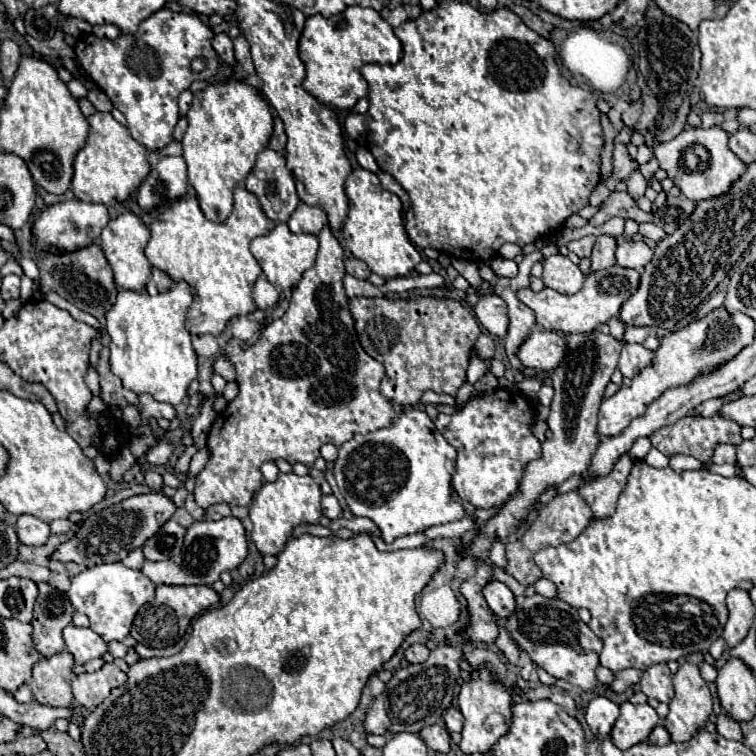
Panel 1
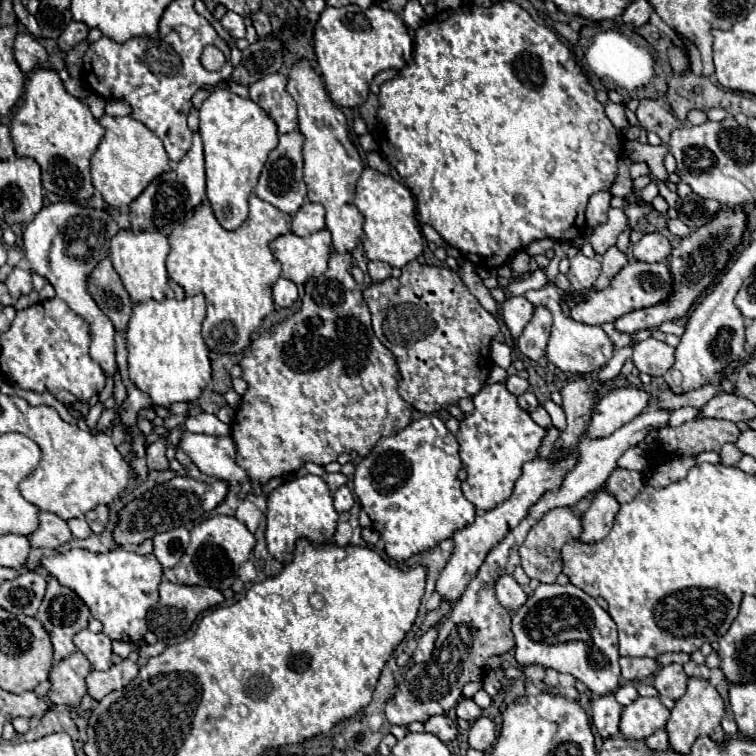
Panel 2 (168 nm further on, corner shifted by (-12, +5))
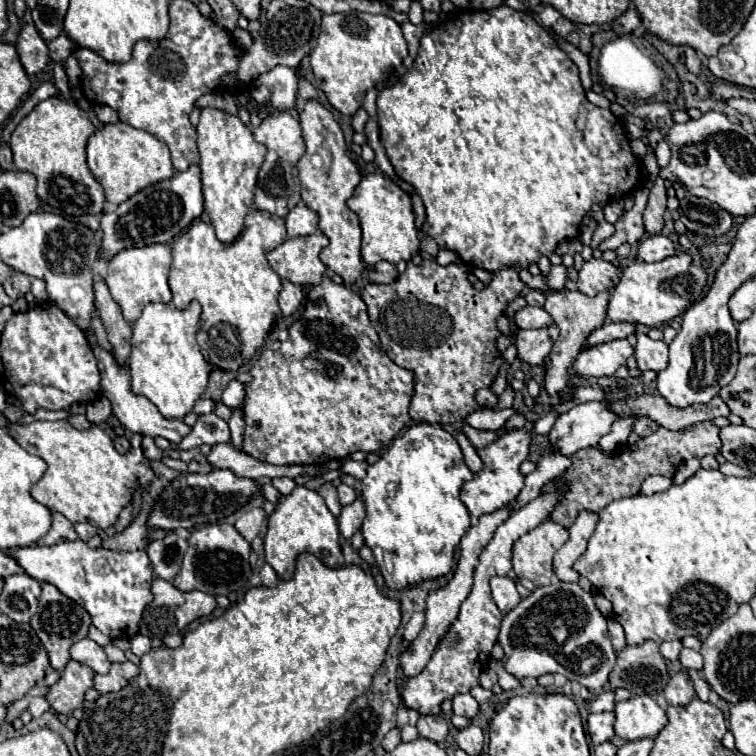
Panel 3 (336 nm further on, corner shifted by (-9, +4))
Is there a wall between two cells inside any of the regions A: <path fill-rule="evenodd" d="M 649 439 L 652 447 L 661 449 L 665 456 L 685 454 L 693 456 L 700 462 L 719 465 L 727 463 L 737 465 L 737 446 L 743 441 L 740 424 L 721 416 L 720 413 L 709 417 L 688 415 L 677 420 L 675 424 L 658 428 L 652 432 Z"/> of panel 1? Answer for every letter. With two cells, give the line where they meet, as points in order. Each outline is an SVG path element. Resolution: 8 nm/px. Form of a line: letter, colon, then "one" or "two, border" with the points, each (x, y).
A: two, border (736, 447), (731, 443), (720, 443), (713, 451), (710, 461)

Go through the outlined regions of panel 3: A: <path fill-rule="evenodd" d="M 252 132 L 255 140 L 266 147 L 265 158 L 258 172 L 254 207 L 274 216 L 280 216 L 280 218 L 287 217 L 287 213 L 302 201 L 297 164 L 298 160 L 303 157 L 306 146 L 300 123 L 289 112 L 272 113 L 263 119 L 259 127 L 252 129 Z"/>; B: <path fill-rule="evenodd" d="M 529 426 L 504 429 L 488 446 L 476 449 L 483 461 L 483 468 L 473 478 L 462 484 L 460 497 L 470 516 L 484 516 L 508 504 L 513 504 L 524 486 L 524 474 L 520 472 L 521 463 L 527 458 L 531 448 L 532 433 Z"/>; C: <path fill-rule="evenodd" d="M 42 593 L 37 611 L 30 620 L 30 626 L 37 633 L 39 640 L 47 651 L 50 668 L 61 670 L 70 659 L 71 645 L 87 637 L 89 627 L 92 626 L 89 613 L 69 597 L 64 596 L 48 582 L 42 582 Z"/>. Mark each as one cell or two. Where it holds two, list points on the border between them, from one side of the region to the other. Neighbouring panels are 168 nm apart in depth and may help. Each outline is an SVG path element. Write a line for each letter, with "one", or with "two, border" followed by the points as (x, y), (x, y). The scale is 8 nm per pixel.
A: one
B: one
C: one

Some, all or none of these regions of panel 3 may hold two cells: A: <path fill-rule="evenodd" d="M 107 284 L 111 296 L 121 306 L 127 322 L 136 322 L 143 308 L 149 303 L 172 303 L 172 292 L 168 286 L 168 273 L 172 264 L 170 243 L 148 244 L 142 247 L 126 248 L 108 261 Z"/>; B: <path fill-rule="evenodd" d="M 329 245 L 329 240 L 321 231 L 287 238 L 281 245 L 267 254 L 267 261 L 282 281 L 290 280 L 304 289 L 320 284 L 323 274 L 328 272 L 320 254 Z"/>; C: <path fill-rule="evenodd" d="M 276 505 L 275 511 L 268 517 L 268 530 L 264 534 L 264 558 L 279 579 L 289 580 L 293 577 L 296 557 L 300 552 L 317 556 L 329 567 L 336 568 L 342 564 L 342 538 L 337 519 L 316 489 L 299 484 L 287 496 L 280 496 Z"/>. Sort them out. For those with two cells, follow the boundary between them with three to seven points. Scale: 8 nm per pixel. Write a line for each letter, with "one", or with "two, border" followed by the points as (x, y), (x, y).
A: one
B: one
C: one

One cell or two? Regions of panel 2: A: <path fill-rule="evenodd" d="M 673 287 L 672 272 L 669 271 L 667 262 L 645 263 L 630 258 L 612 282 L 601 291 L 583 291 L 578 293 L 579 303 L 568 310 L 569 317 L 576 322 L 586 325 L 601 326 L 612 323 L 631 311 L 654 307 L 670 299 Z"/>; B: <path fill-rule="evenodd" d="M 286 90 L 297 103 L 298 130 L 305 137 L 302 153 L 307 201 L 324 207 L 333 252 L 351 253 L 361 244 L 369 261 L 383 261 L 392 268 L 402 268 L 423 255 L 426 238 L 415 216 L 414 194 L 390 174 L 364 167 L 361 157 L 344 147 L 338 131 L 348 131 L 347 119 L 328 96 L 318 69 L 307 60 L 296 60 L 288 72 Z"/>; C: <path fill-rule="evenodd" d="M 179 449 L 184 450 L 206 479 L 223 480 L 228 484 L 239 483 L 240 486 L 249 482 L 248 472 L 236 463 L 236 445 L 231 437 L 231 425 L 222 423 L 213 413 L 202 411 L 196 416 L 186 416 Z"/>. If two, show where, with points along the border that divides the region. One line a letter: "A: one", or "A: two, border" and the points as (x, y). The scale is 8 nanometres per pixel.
A: one
B: two, border (365, 167), (357, 179), (352, 201), (363, 217), (361, 243)
C: two, border (182, 427), (192, 432), (213, 435), (228, 434), (230, 436)

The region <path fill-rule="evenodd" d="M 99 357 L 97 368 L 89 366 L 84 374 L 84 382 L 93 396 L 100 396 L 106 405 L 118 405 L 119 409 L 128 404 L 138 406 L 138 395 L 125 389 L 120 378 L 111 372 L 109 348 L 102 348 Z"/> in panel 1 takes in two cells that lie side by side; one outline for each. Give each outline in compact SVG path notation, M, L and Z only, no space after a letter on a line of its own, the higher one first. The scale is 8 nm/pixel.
M105 347L100 350L100 360L98 360L97 372L100 375L100 398L106 405L118 405L119 409L123 409L128 404L138 406L138 395L124 388L120 378L111 372L109 362L109 348Z
M89 366L86 374L84 374L84 382L87 384L88 389L90 390L90 392L92 392L93 396L99 396L101 392L99 381L100 375L98 375L97 371L97 368Z

